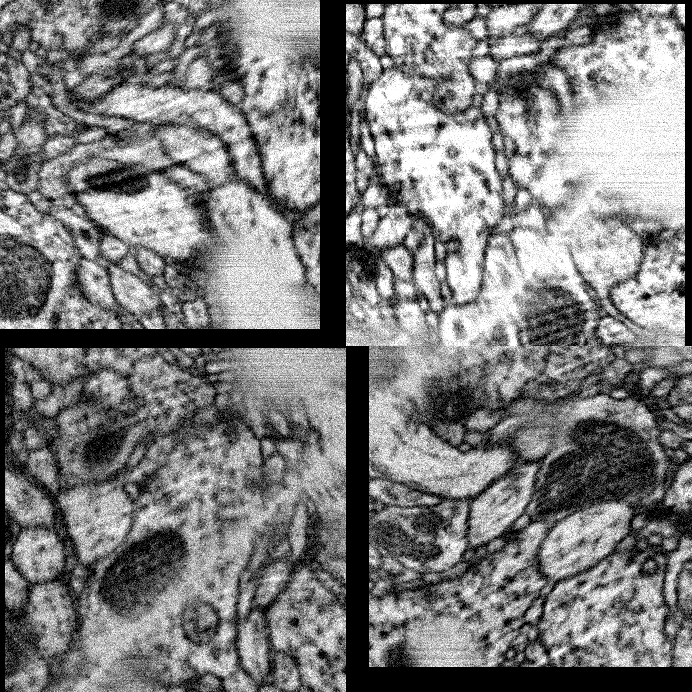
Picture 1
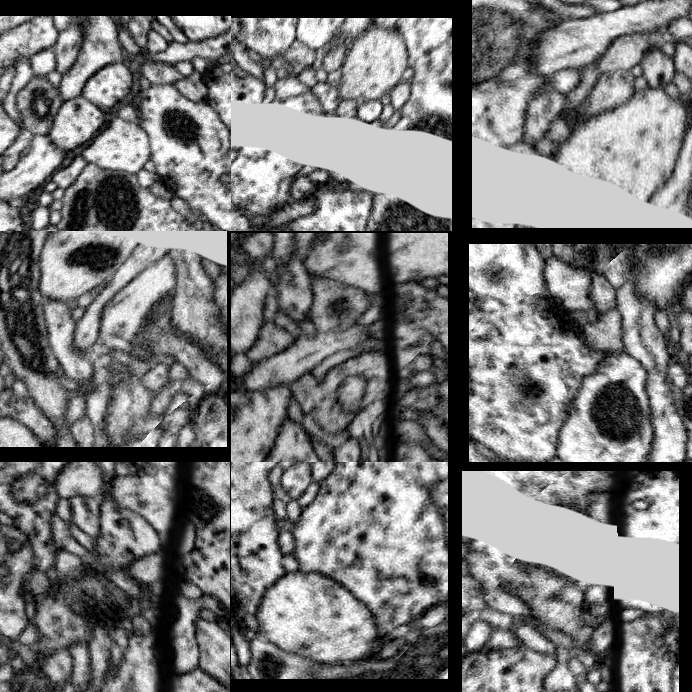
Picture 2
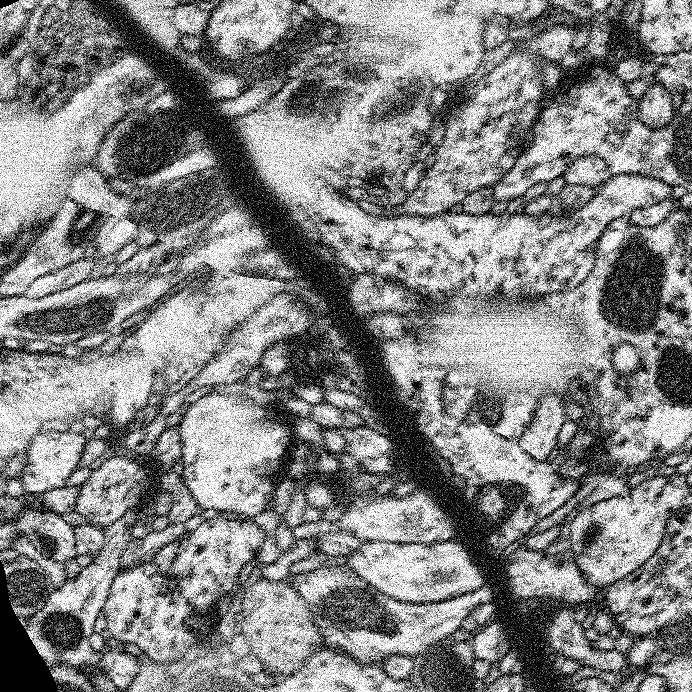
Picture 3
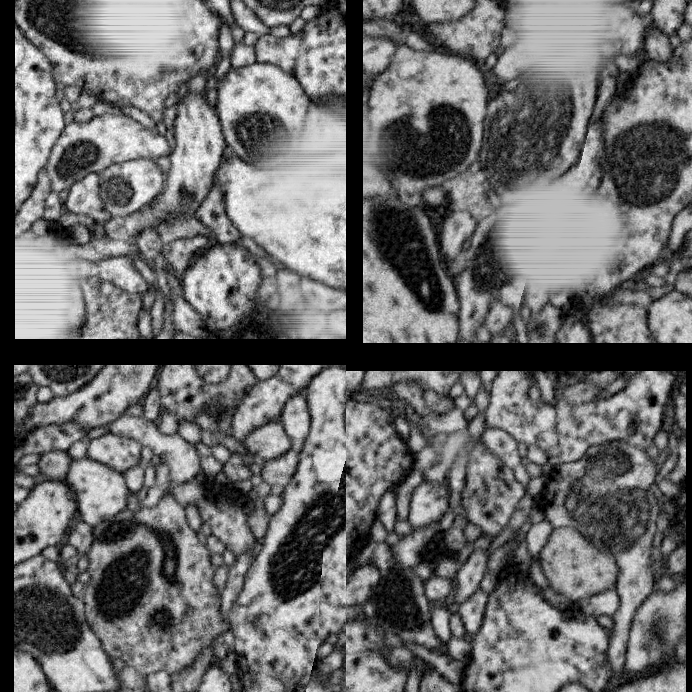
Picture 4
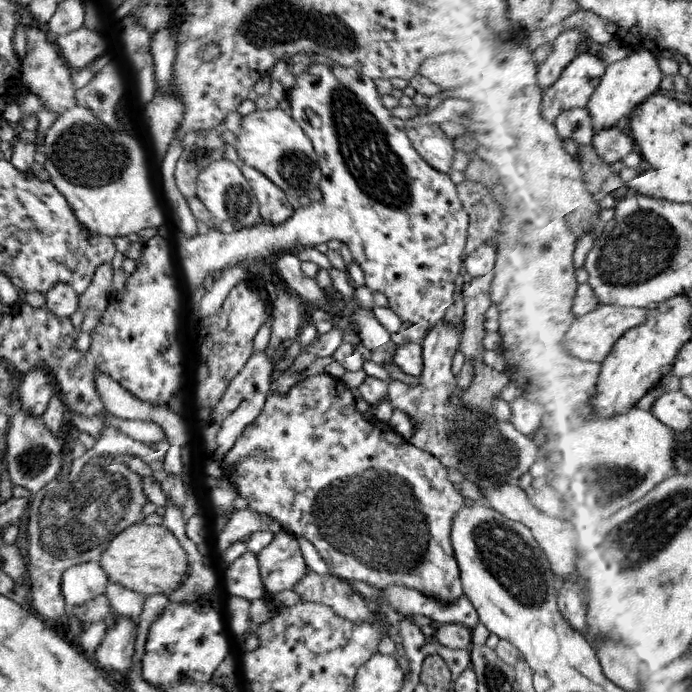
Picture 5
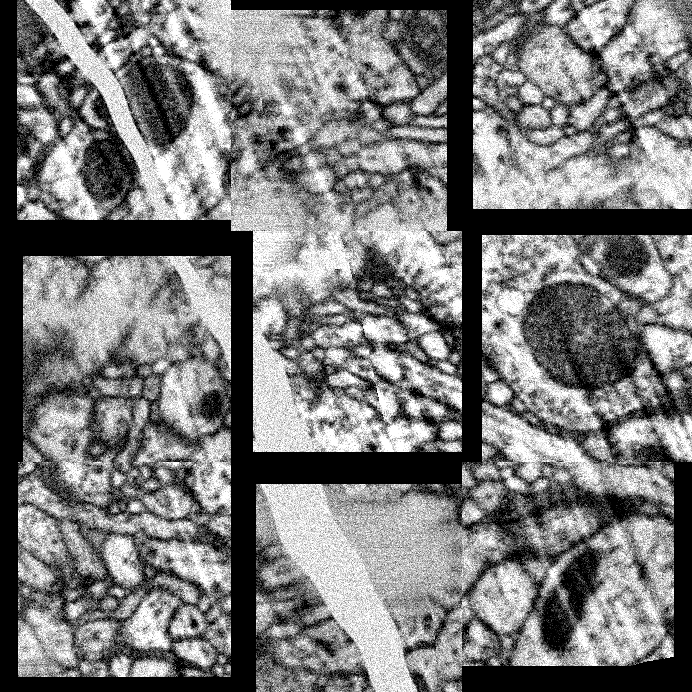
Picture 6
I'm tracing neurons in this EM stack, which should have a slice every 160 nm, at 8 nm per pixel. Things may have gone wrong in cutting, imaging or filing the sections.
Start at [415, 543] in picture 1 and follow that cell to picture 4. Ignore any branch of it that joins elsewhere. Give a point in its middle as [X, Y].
[129, 187]

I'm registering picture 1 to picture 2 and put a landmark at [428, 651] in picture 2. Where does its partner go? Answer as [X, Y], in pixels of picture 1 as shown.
[640, 478]

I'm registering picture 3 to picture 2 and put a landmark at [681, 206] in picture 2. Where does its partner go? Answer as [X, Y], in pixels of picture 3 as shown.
[217, 205]

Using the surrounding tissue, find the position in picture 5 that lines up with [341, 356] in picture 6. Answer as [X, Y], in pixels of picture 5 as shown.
[340, 282]

